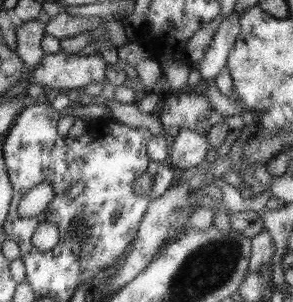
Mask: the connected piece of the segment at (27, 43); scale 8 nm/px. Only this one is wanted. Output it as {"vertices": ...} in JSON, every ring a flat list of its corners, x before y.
{"vertices":[[38,17,36,20,28,21,27,23,21,24,16,29,16,35,16,53,17,55,19,55,19,57,21,57,21,60,23,60,26,65,24,77,22,77,23,79,30,74,30,71,38,64,38,61,43,59,43,57,46,55,45,52,43,52,43,49,41,48,43,37,46,35,44,21]]}

